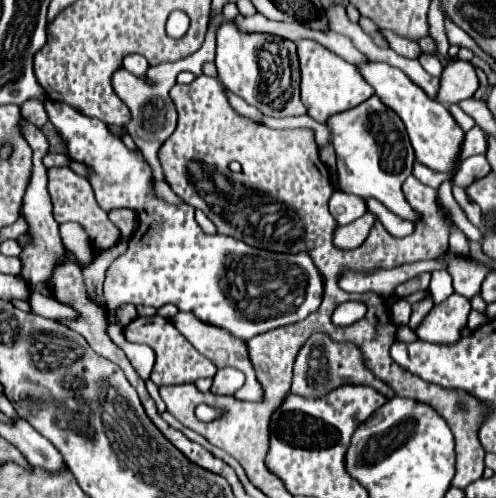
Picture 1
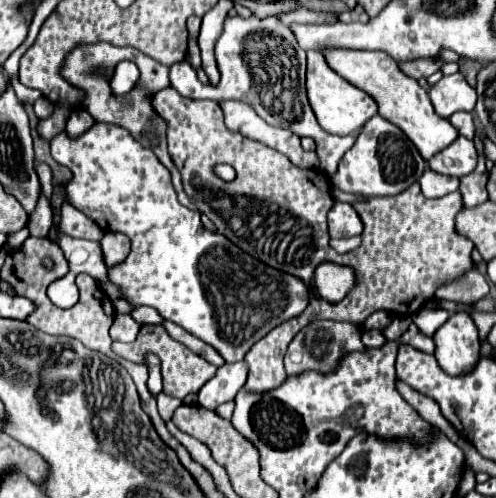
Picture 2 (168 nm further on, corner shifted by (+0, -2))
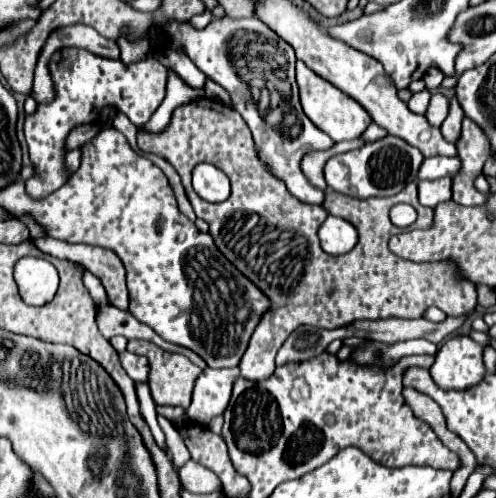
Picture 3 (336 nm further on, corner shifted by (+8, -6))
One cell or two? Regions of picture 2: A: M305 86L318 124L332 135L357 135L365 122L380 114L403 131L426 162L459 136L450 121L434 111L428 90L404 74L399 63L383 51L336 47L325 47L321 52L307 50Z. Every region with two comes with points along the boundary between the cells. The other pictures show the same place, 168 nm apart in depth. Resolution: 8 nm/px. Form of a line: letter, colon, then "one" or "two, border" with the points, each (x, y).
A: two, border (321, 52), (324, 61), (334, 71), (358, 88), (361, 88), (376, 103), (378, 113)

